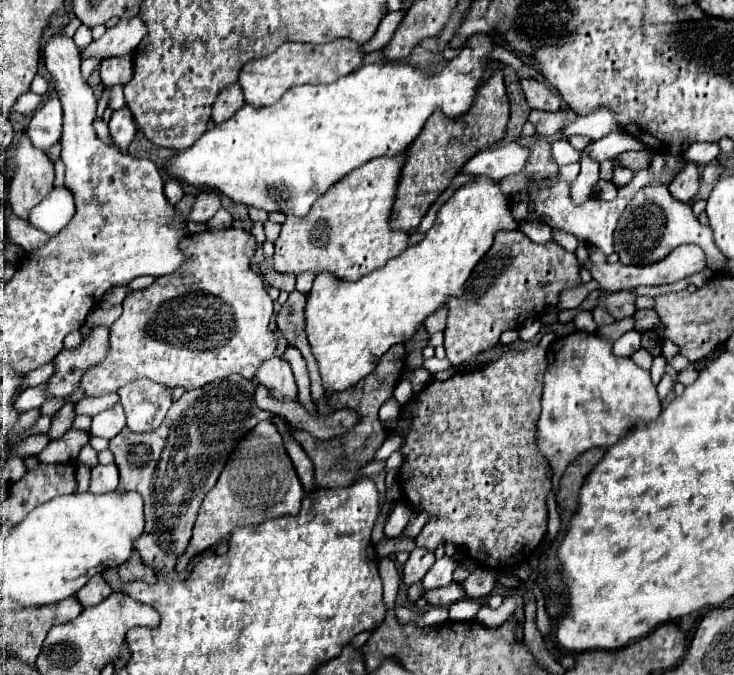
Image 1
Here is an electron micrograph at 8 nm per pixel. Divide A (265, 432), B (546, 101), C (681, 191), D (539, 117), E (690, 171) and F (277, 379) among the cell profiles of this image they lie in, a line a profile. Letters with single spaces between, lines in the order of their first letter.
A
B
C E
D
F

